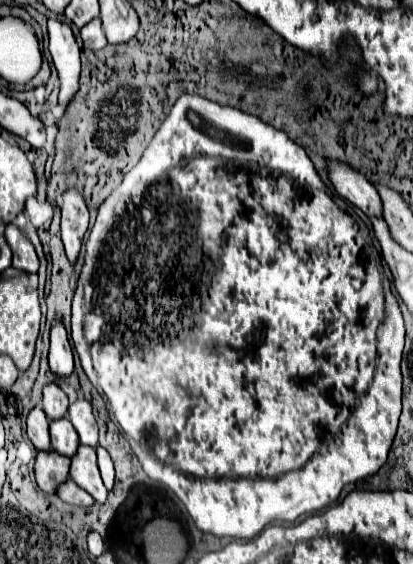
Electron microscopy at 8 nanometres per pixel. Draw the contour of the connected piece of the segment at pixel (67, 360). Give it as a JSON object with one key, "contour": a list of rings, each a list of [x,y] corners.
{"contour":[[[57,320],[51,330],[49,368],[57,378],[65,378],[65,376],[73,374],[73,352],[71,352],[71,344],[67,340],[61,320]]]}

